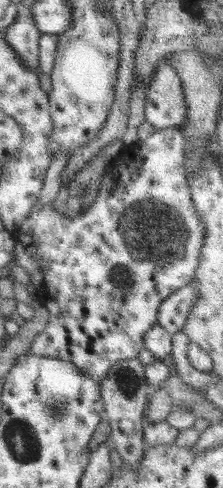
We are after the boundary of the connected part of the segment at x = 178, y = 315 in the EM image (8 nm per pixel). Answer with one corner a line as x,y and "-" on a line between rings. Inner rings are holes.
193,281
176,289
175,293
160,305
156,324
171,335
175,335
183,329
198,299
200,299
200,292
193,286

